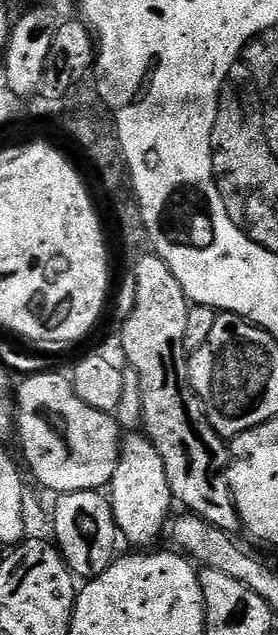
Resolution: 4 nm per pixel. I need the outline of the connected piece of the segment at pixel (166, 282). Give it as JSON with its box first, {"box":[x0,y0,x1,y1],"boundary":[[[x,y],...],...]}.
{"box":[120,253,242,535],"boundary":[[[147,253],[137,260],[132,270],[136,299],[120,334],[127,365],[138,374],[141,386],[142,430],[161,453],[173,499],[181,502],[185,511],[235,535],[242,523],[226,481],[230,450],[224,447],[227,446],[225,439],[208,422],[204,405],[188,379],[190,354],[184,349],[184,337],[190,303],[174,272],[155,253]]]}

